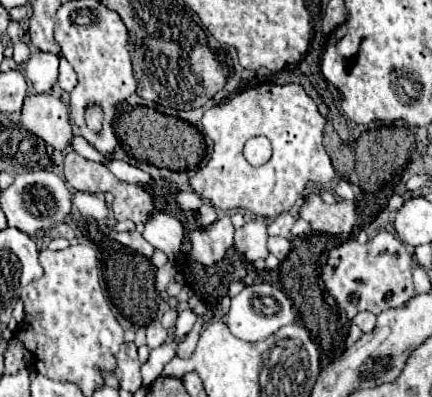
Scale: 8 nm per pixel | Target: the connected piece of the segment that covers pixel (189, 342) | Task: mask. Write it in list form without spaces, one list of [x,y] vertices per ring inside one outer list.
[[[197,321],[197,323],[195,323],[195,327],[191,329],[191,333],[189,333],[181,343],[179,343],[179,347],[177,347],[177,357],[187,359],[187,357],[193,353],[193,349],[195,349],[195,345],[197,345],[197,339],[199,339],[201,329],[203,329],[203,323],[201,323],[201,321]]]

